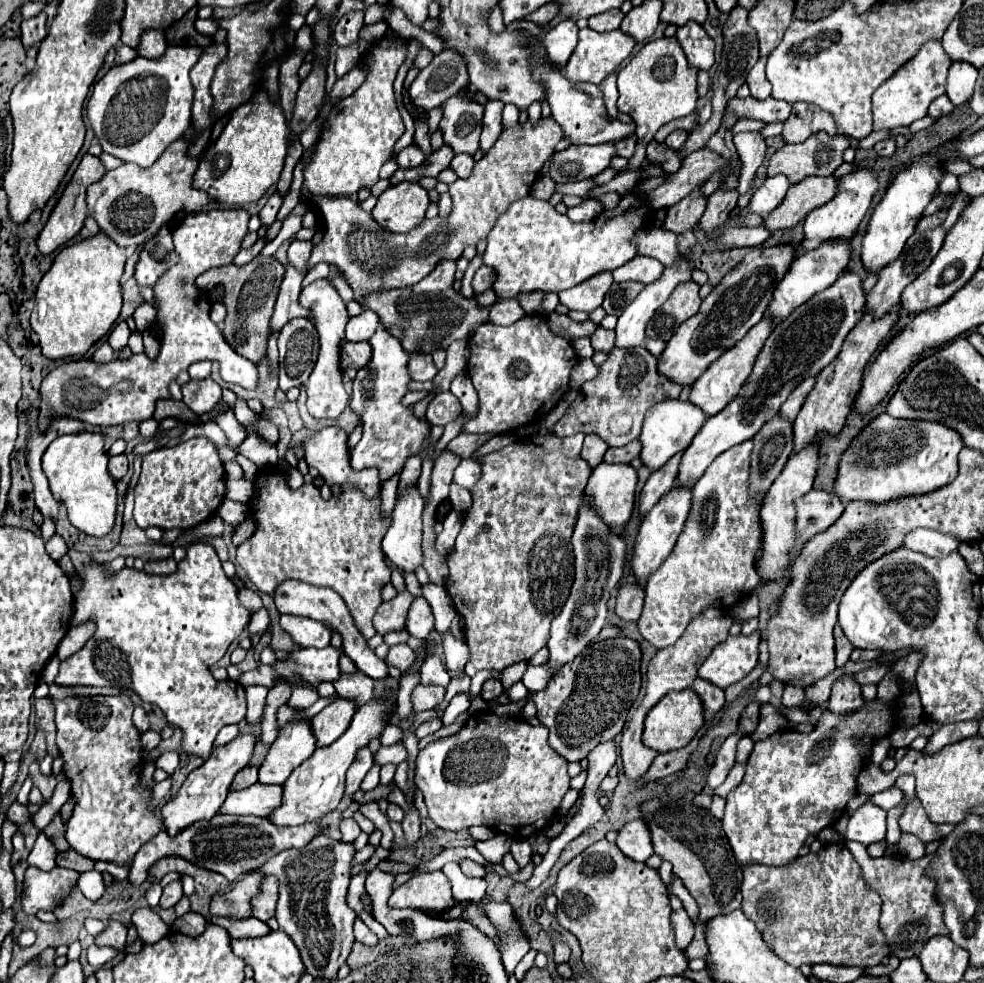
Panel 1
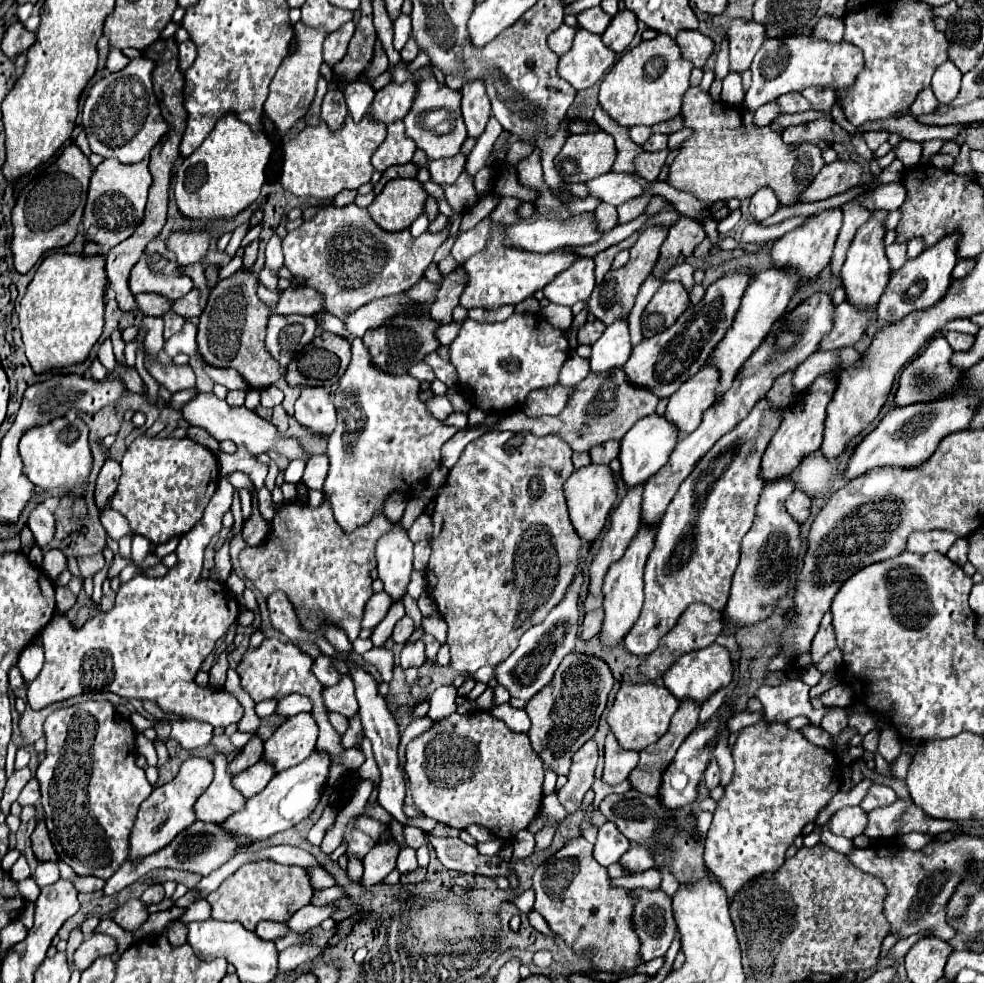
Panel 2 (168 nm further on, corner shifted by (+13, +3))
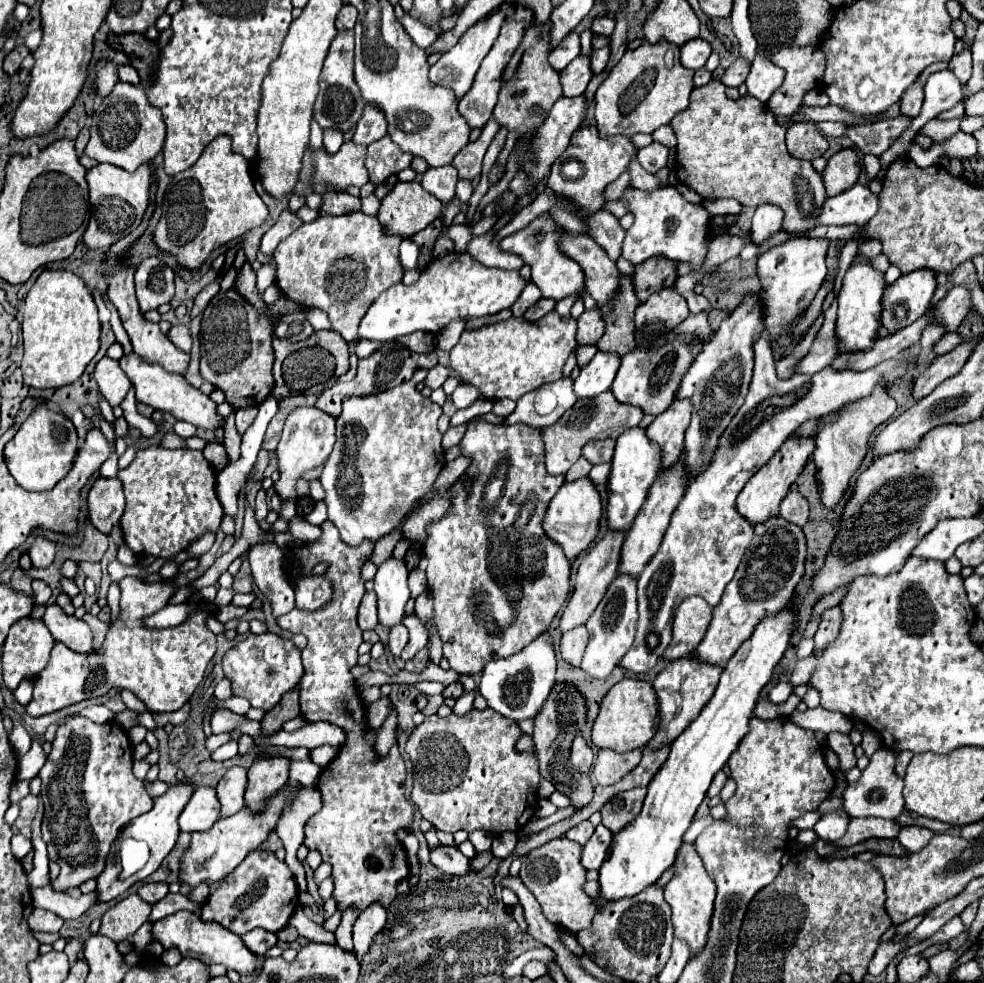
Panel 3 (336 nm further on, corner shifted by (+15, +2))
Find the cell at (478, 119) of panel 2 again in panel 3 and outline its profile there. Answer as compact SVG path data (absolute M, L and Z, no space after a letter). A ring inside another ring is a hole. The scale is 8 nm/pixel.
M516 5L514 13L512 13L512 15L508 15L508 19L504 21L502 31L500 31L500 37L498 37L498 39L496 39L496 43L492 45L490 53L484 57L484 61L482 61L482 65L480 65L480 69L478 69L478 73L476 73L476 79L474 79L472 89L470 89L470 91L468 91L468 93L458 101L458 111L460 111L460 115L466 119L466 123L468 123L468 127L470 127L470 129L482 129L482 127L486 125L486 121L490 119L492 109L494 109L494 105L496 105L496 101L498 101L500 77L502 77L504 65L510 61L510 57L512 57L512 53L514 53L516 45L520 43L522 31L530 25L532 17L534 17L534 13L532 13L530 9L526 9L526 7L522 7L522 5Z

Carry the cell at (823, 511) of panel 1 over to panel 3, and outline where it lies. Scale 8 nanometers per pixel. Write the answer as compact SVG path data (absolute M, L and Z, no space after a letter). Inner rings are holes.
M790 491L780 503L780 515L786 521L802 527L808 521L808 501L806 501L806 497L798 491Z

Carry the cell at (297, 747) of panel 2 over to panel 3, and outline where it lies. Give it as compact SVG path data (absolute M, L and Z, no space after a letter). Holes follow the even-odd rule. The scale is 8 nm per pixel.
M284 755L262 757L254 761L248 769L248 789L246 789L246 805L254 811L262 809L264 799L278 793L288 781L288 769L292 759Z

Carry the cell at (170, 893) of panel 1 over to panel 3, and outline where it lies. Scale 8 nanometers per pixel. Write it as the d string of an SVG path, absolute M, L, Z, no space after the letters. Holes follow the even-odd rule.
M150 883L138 889L138 895L150 905L158 903L162 897L166 897L166 893L168 893L168 883Z

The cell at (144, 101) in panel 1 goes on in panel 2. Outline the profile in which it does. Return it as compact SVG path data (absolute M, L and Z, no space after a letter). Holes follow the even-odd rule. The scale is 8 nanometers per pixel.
M136 58L130 60L124 70L102 78L90 88L82 110L82 124L94 154L100 154L102 158L118 158L122 164L136 164L148 156L150 150L168 132L168 124L162 118L158 100L152 92L152 70L152 60Z

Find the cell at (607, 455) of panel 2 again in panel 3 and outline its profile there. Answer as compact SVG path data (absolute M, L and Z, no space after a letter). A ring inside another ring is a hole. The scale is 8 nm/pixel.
M602 439L602 441L590 441L584 449L582 449L582 455L592 463L592 465L598 465L598 463L608 463L612 461L612 455L614 455L614 445L616 441L614 439Z

